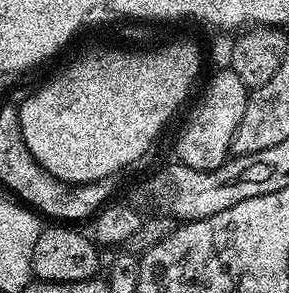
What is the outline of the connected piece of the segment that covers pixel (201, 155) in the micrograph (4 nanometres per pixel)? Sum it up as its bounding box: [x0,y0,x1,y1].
[177,67,250,169]

